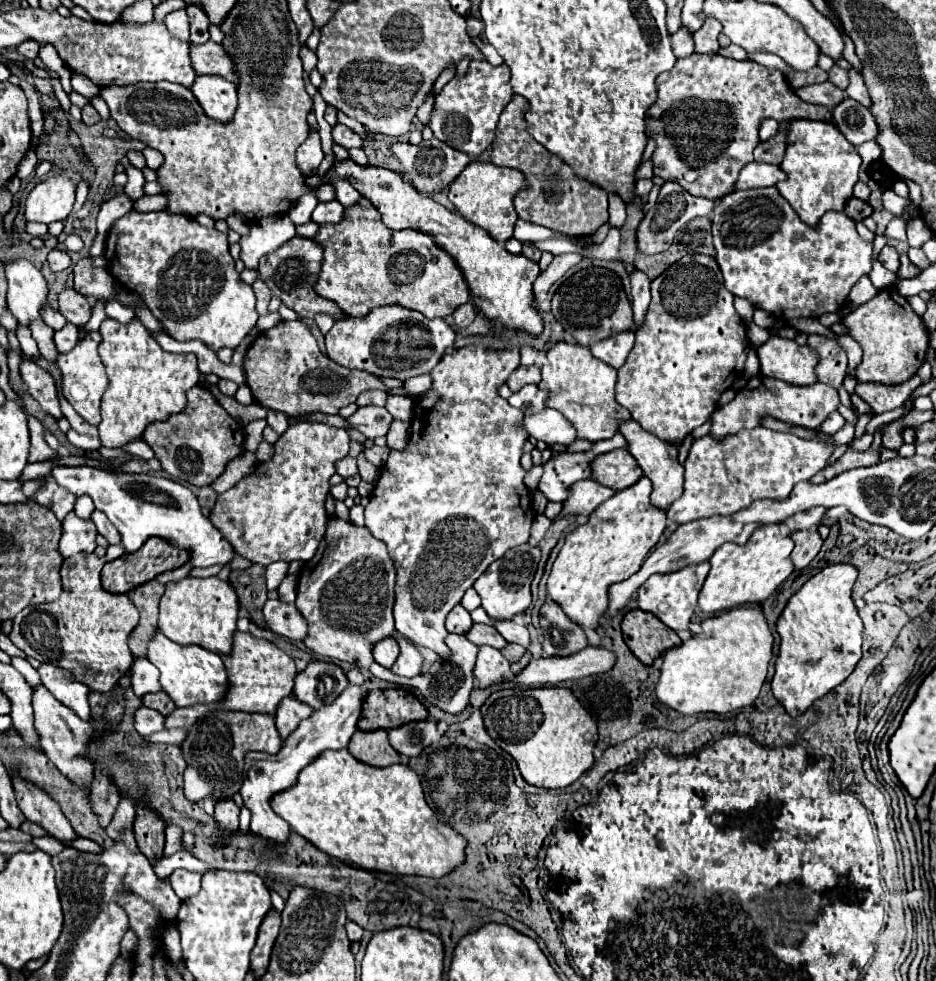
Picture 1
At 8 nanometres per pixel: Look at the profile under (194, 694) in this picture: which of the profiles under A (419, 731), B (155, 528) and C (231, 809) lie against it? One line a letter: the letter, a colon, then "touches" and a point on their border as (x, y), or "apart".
A: apart
B: apart
C: apart

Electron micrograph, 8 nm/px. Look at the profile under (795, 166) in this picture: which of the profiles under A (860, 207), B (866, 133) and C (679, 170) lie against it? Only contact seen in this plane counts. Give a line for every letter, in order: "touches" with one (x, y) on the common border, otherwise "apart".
A: touches (846, 202)
B: touches (844, 134)
C: touches (811, 119)

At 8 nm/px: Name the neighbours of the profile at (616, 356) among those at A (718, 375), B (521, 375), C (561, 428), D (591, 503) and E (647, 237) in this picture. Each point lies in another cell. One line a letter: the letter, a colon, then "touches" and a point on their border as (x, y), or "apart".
A: touches (629, 351)
B: apart
C: apart
D: apart
E: apart

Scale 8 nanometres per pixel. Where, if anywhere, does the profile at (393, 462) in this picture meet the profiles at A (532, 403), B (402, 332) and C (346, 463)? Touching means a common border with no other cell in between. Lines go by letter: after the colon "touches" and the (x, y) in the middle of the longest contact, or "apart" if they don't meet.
A: touches (515, 407)
B: touches (440, 360)
C: apart

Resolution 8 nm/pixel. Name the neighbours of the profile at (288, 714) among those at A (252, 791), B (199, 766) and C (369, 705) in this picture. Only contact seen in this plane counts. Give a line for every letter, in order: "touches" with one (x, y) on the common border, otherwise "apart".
A: touches (298, 724)
B: touches (276, 727)
C: apart

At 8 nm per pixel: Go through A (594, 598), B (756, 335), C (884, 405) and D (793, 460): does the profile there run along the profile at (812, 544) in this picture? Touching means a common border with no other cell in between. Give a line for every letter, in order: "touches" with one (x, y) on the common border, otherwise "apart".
A: apart
B: apart
C: apart
D: apart

